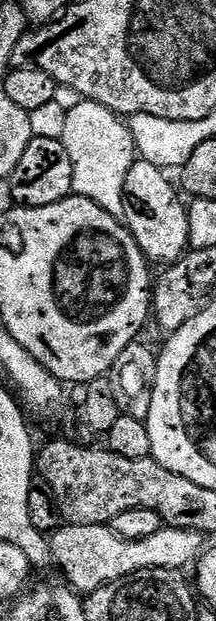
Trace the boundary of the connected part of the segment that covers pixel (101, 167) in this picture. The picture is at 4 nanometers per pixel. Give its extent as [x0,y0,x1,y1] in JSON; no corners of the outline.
[62,100,137,218]

